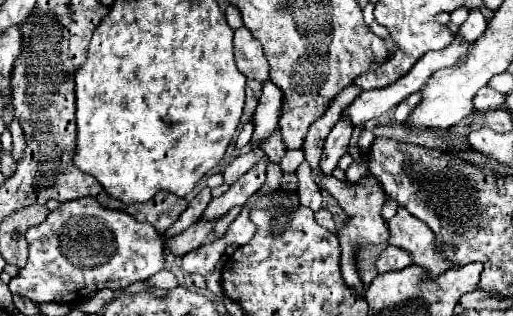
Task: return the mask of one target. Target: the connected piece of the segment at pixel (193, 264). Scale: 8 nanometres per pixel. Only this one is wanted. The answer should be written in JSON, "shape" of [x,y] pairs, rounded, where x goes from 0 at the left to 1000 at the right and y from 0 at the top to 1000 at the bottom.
{"shape":[[[417,759],[413,772],[398,772],[386,791],[363,804],[355,816],[355,848],[370,867],[394,867],[405,886],[405,918],[413,930],[433,924],[429,911],[429,854],[421,854],[425,823],[437,804],[441,772],[433,759]]]}

